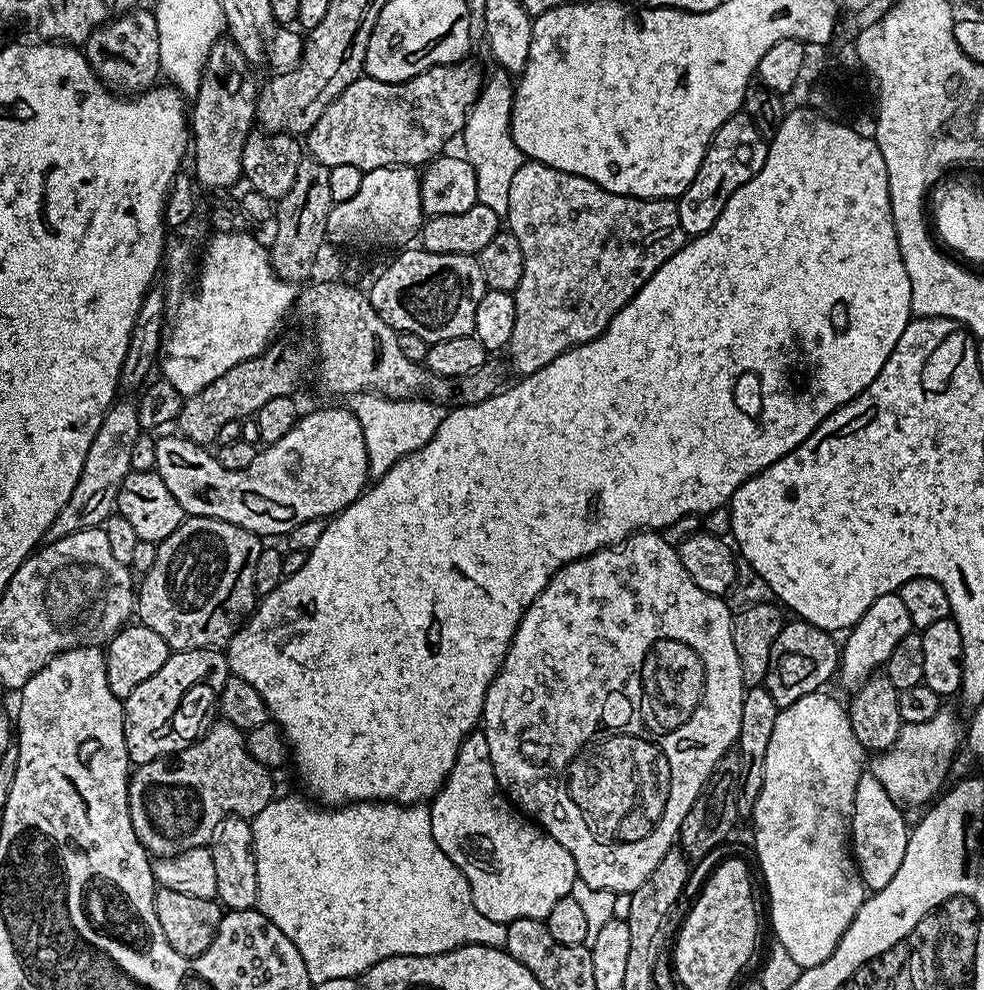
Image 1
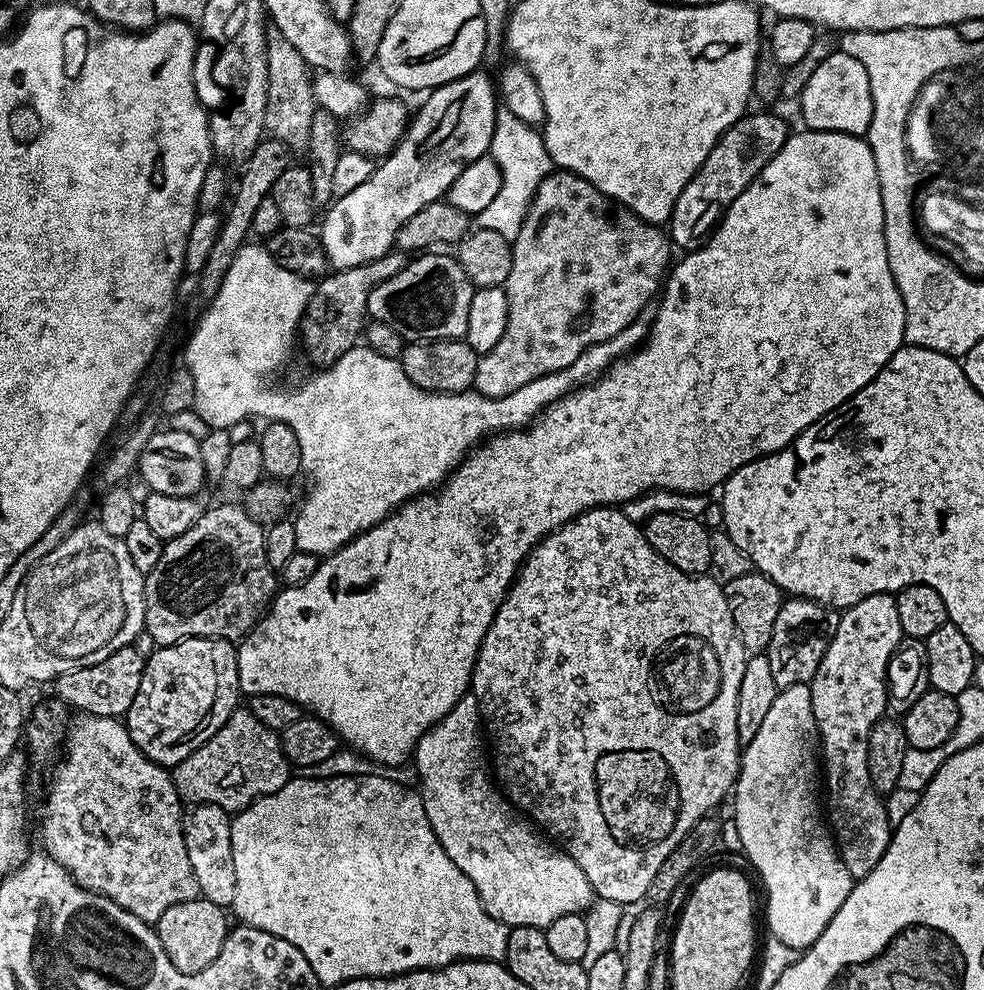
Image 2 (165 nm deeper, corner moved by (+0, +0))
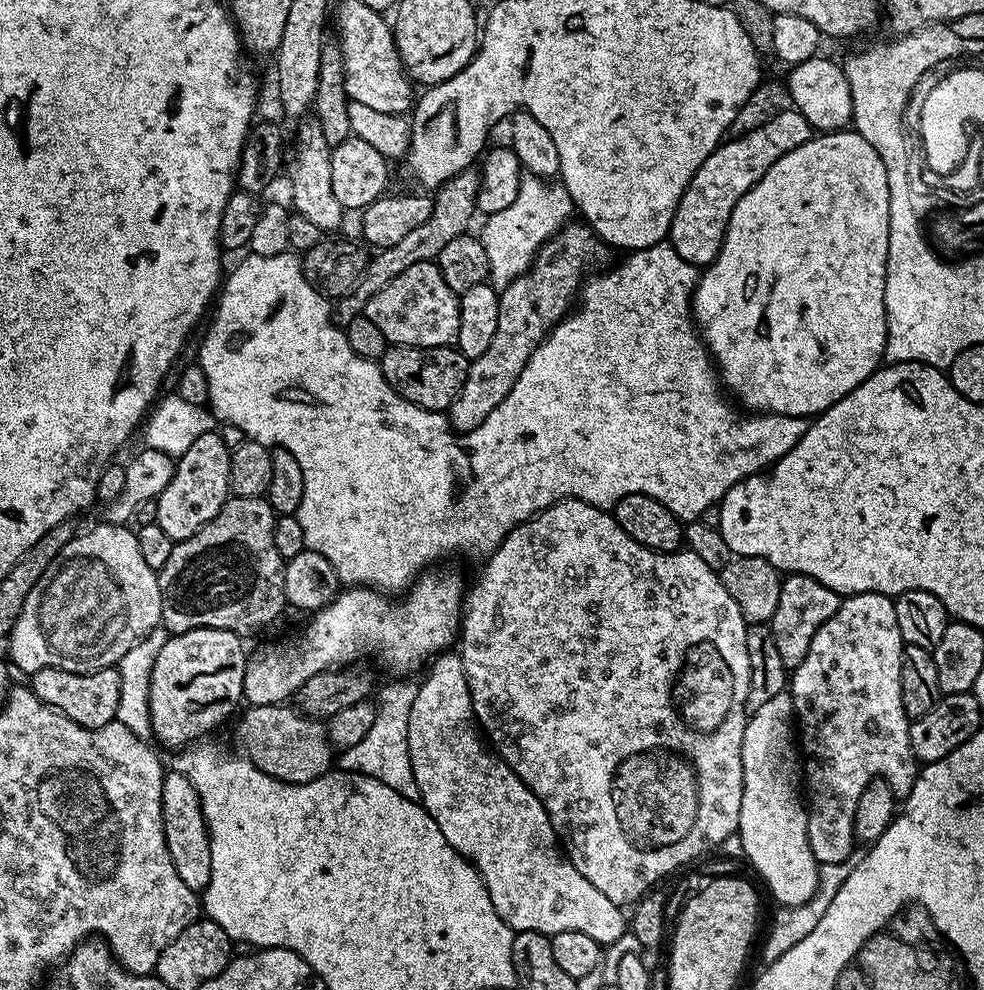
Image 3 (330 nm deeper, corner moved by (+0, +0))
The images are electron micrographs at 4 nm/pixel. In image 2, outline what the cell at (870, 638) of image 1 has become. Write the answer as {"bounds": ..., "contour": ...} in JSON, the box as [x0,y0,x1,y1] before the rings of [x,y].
{"bounds":[810,592,902,878],"contour":[[[879,592],[852,608],[840,612],[840,621],[830,638],[830,646],[826,646],[826,654],[822,654],[822,662],[818,662],[818,670],[814,674],[810,690],[810,706],[814,706],[814,722],[818,748],[822,753],[822,780],[828,783],[828,804],[826,800],[826,820],[836,842],[836,851],[840,860],[850,870],[853,878],[870,874],[878,862],[882,862],[882,854],[886,854],[888,844],[892,841],[893,821],[888,821],[888,808],[884,805],[885,797],[874,790],[870,782],[868,769],[868,739],[870,730],[877,722],[885,719],[888,712],[888,679],[886,670],[890,662],[890,654],[898,646],[902,638],[898,622],[898,606],[896,597],[891,592]]]}

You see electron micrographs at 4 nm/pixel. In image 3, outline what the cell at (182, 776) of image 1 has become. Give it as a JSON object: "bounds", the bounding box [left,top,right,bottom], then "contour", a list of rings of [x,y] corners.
{"bounds":[236,703,334,784],"contour":[[[287,703],[253,704],[239,713],[240,721],[236,724],[236,736],[244,747],[243,755],[258,770],[270,774],[287,784],[305,784],[314,778],[325,775],[333,767],[334,749],[328,740],[328,729],[321,721],[312,719]]]}

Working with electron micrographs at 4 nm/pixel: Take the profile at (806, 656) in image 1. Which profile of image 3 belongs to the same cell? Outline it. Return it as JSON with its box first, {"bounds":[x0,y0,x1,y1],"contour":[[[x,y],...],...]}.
{"bounds":[770,574,841,668],"contour":[[[788,574],[783,577],[778,598],[778,610],[774,610],[770,627],[774,646],[778,646],[778,654],[782,657],[785,668],[796,668],[802,658],[806,658],[806,650],[810,650],[810,642],[814,642],[814,634],[840,608],[841,595],[809,576]]]}

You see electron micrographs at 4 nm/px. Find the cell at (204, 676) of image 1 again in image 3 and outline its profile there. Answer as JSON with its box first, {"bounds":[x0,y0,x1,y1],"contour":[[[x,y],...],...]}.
{"bounds":[150,628,248,749],"contour":[[[195,628],[189,632],[169,635],[167,642],[158,650],[158,658],[150,674],[150,722],[151,735],[157,736],[168,748],[183,749],[199,741],[207,732],[212,732],[232,711],[237,711],[236,703],[241,703],[244,693],[245,666],[248,652],[244,650],[243,639],[226,630],[217,628]]]}

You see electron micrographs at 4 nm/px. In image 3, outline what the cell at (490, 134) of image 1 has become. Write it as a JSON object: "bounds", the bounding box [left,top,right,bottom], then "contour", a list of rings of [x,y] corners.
{"bounds":[478,173,575,292],"contour":[[[530,173],[521,175],[518,195],[505,209],[488,216],[478,239],[486,250],[489,267],[489,283],[501,292],[516,277],[527,272],[536,251],[571,219],[575,205],[569,192],[558,182],[547,182],[541,176]]]}

